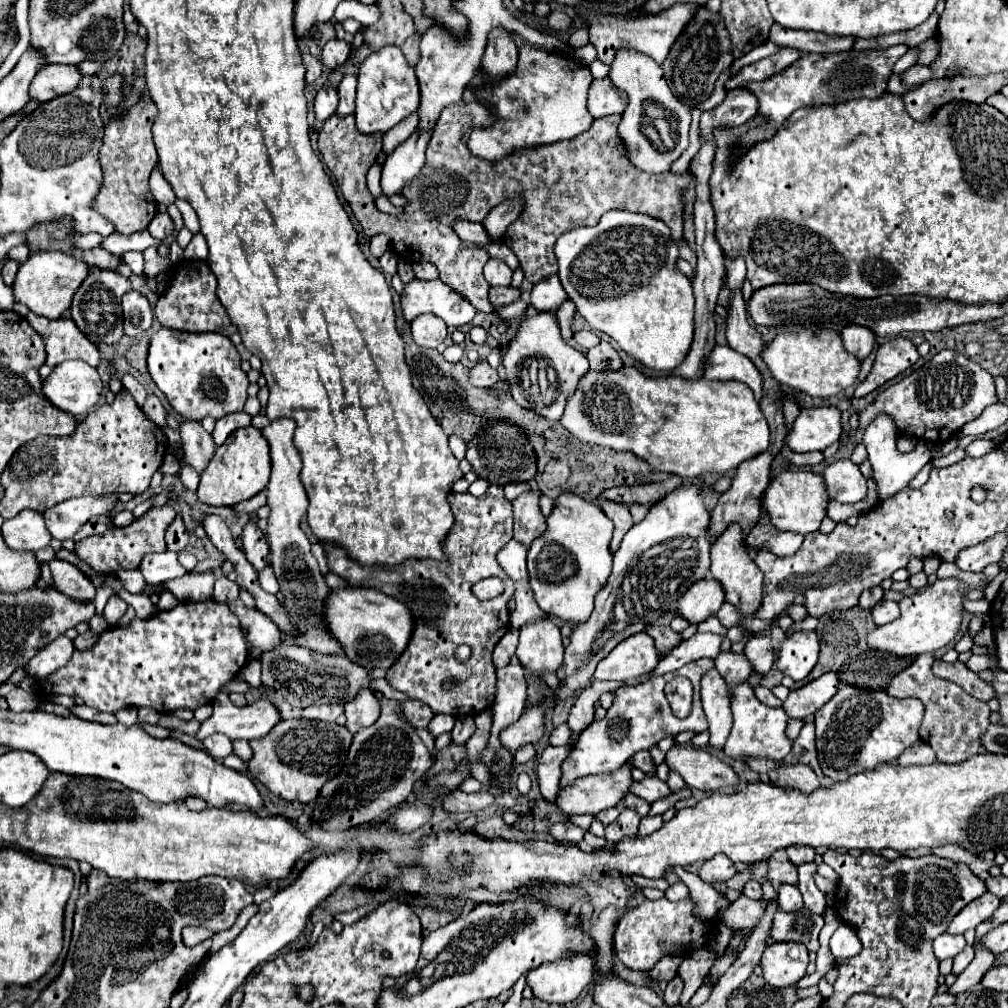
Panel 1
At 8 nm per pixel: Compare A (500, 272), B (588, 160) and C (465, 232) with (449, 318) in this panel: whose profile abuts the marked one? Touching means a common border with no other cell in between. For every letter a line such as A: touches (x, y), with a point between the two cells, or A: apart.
A: apart
B: touches (458, 293)
C: apart

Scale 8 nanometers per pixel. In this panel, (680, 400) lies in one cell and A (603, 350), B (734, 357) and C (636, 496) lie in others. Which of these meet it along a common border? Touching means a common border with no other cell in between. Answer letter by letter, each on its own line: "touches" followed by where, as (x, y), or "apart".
A: touches (605, 369)
B: touches (735, 380)
C: touches (676, 475)

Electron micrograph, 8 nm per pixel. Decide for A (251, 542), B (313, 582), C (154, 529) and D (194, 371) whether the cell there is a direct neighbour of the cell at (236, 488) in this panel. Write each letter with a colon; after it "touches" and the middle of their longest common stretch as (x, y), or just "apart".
A: apart
B: touches (269, 455)
C: apart
D: apart

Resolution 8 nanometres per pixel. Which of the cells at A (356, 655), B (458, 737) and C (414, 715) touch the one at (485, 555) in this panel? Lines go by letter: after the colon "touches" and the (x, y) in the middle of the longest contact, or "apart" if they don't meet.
A: touches (399, 602)
B: touches (465, 715)
C: touches (425, 704)

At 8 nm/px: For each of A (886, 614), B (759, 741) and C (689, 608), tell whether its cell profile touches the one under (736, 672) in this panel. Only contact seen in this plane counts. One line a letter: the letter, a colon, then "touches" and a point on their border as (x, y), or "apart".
A: apart
B: touches (737, 685)
C: apart

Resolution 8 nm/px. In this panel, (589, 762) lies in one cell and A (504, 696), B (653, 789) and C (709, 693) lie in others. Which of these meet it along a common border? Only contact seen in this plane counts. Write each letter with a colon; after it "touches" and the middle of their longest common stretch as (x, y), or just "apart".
A: apart
B: apart
C: touches (700, 698)

